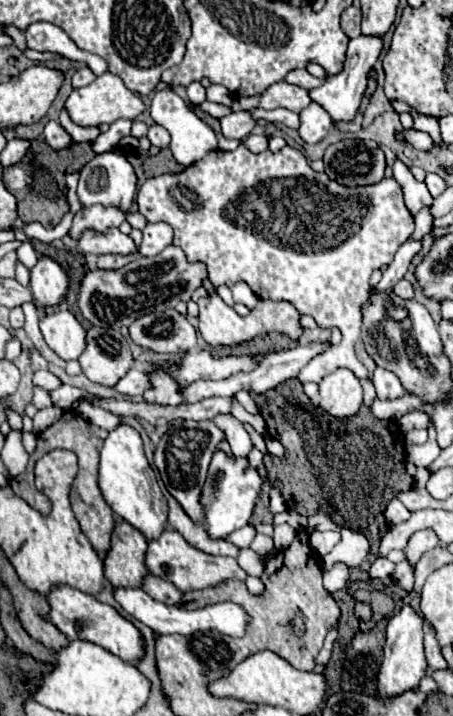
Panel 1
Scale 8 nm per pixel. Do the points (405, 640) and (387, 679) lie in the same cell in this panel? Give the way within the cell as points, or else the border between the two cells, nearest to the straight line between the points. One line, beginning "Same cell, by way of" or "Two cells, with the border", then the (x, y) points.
Same cell, by way of (393, 659)

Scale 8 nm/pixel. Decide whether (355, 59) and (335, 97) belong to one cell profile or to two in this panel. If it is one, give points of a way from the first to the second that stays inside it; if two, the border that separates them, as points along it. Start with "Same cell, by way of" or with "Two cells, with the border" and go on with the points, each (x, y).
Same cell, by way of (347, 93)

